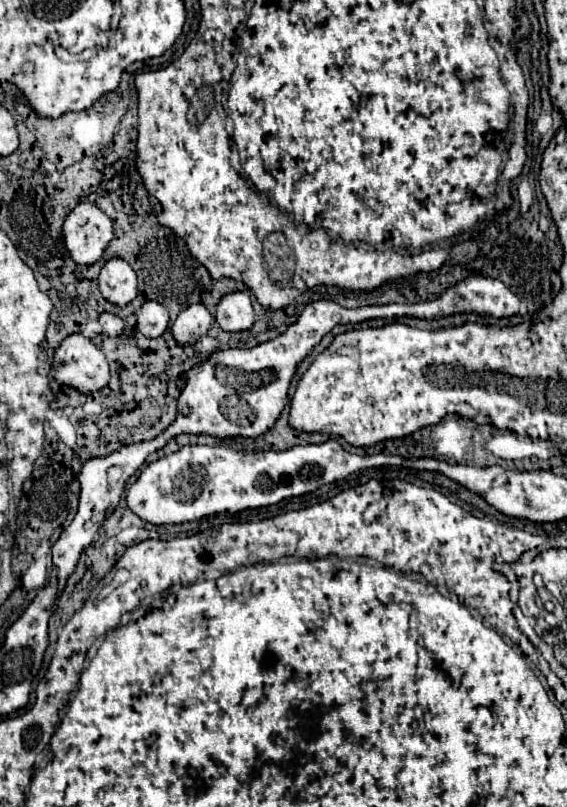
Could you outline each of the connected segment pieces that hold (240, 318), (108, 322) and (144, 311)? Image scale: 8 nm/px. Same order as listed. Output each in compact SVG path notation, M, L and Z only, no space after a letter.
M235 291L221 297L217 303L217 315L215 321L223 331L245 331L253 325L255 313L253 305L247 293Z
M107 311L99 315L99 323L101 323L101 327L103 327L103 333L109 335L109 337L121 335L121 333L123 333L123 327L125 327L125 321L123 321L119 315L107 313Z
M145 301L137 313L137 329L145 337L161 337L169 327L169 313L157 301Z

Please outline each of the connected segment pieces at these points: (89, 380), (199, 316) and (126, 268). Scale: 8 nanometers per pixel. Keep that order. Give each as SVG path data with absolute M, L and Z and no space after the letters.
M83 333L63 339L53 357L55 379L81 393L99 391L109 383L109 363L101 349Z
M195 303L177 315L177 319L173 321L171 333L173 333L177 343L183 343L183 345L189 343L191 345L201 335L205 335L211 325L213 325L213 317L211 317L209 309L203 303Z
M113 257L99 273L99 291L107 301L123 307L137 297L137 275L125 259Z

